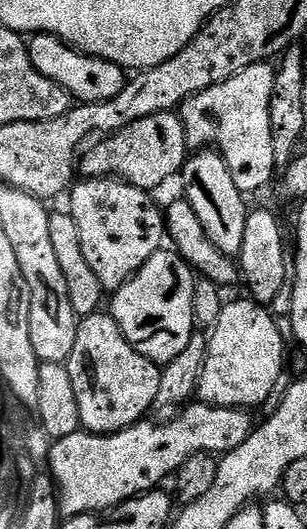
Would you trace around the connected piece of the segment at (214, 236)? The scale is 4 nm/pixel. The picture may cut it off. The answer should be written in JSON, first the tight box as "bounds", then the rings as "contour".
{"bounds":[180,148,248,256],"contour":[[[213,148],[191,153],[180,171],[184,200],[192,204],[192,212],[204,228],[204,236],[227,256],[236,256],[244,244],[244,224],[248,213],[247,199],[236,188],[228,166],[221,154]]]}

